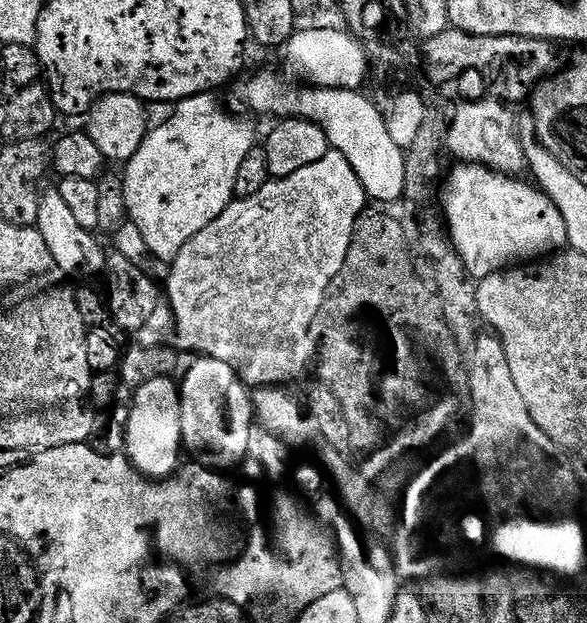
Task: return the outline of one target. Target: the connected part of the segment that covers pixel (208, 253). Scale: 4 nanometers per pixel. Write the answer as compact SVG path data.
M330 151L310 167L302 167L302 171L294 171L294 175L270 179L266 187L258 191L258 195L233 200L232 204L226 207L226 211L222 211L222 215L218 215L218 219L210 223L210 227L198 231L198 235L194 235L194 239L190 239L190 243L186 243L186 247L182 247L182 251L178 251L178 255L170 262L171 273L166 280L166 300L156 308L154 315L150 315L146 327L140 329L139 344L146 347L171 345L177 351L185 349L188 355L222 359L222 363L230 363L230 367L234 367L241 381L249 387L280 387L288 383L284 381L292 381L295 377L302 376L304 369L306 373L310 365L307 361L309 355L305 348L305 334L309 324L314 323L314 315L318 315L322 307L322 299L334 275L338 275L338 271L342 271L342 263L346 263L346 251L350 251L356 221L365 208L365 191L358 175L354 173L354 167L343 155L335 151Z

